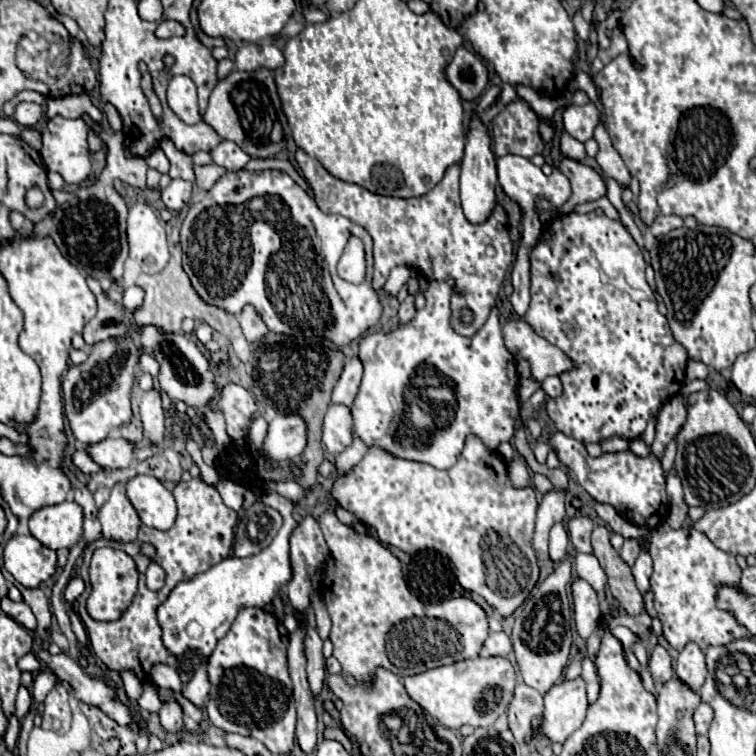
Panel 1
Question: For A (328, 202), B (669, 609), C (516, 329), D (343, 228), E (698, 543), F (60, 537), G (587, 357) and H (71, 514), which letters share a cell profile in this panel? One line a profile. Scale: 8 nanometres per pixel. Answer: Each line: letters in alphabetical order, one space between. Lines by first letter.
A
B E
C
D
F H
G

